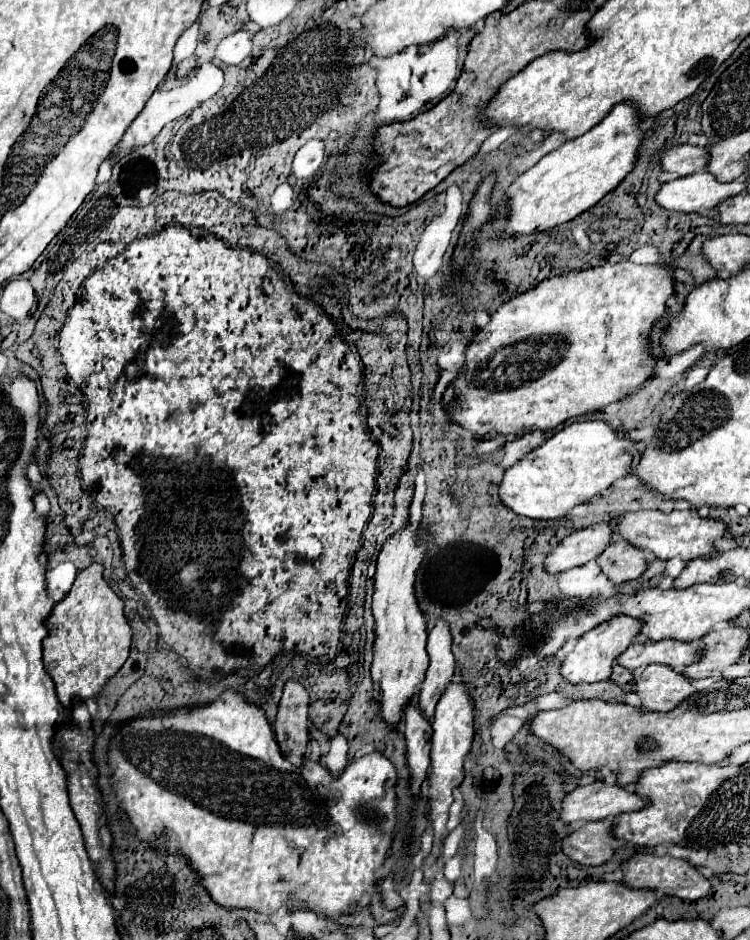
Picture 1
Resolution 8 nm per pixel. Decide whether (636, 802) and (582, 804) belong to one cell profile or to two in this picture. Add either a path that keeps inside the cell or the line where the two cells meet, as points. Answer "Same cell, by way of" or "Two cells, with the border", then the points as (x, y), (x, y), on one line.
Same cell, by way of (595, 810)

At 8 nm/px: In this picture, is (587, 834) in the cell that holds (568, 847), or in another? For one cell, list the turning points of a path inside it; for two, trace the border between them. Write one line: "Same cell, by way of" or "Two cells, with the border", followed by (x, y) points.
Same cell, by way of (567, 846)

